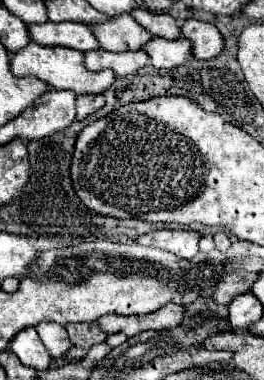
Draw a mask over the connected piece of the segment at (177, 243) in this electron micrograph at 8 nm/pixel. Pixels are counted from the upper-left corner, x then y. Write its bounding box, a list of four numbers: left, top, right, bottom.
[139,229,201,259]

